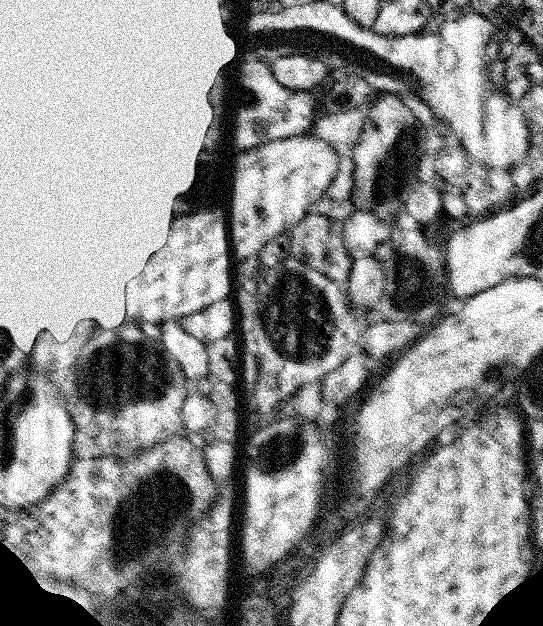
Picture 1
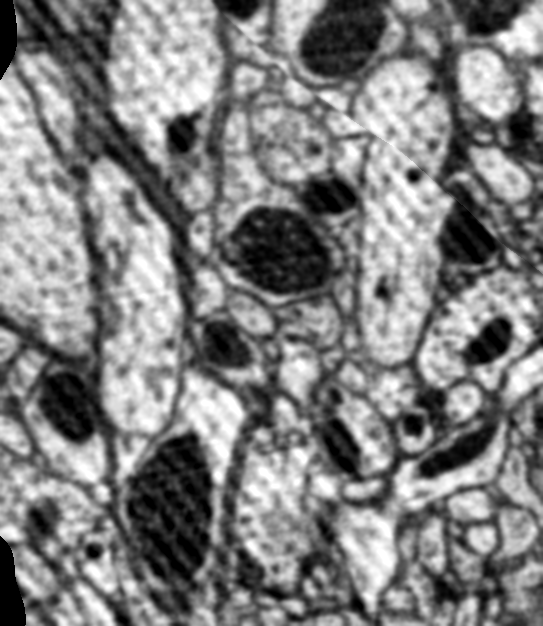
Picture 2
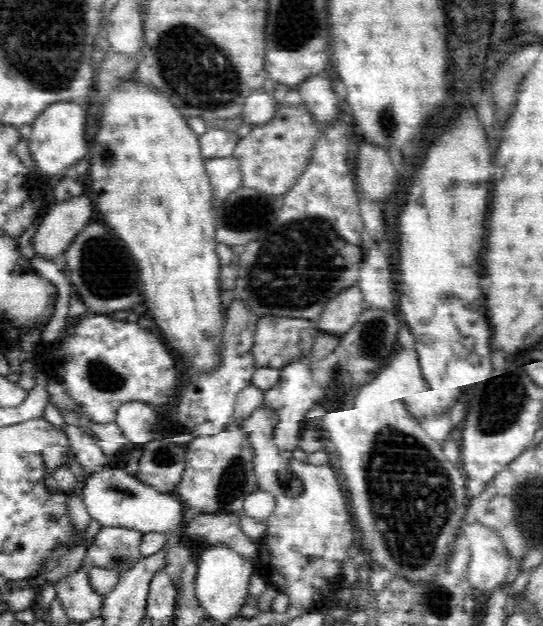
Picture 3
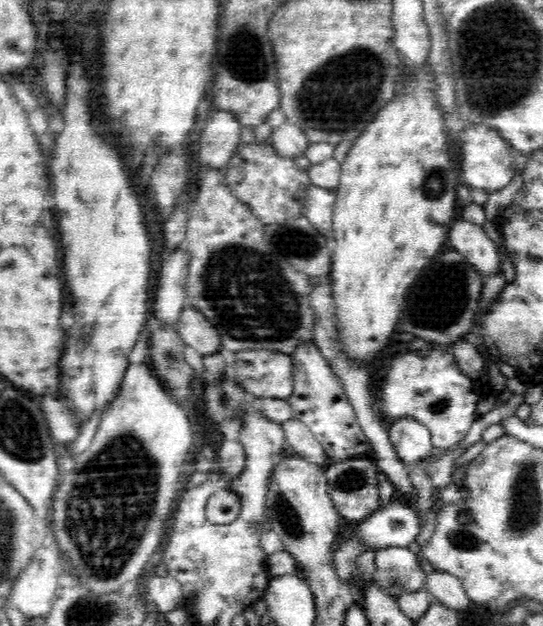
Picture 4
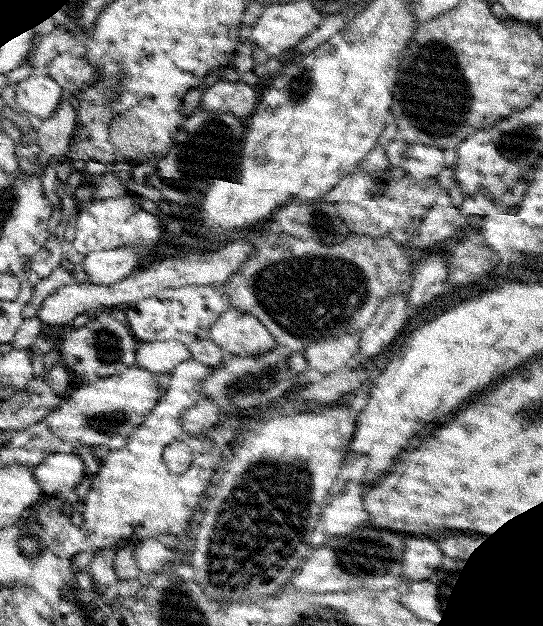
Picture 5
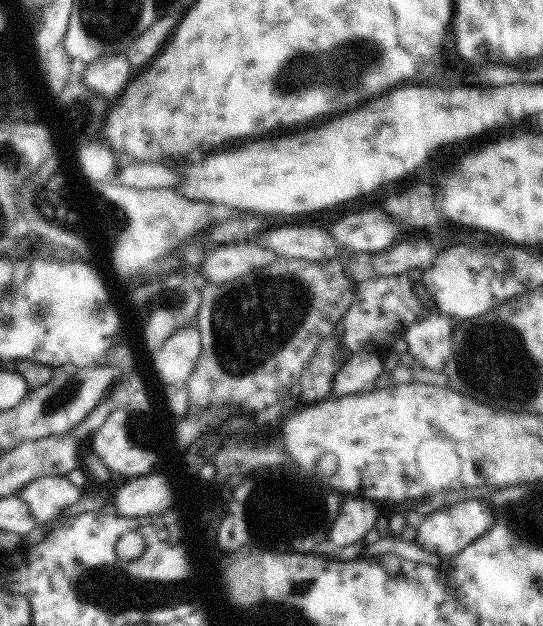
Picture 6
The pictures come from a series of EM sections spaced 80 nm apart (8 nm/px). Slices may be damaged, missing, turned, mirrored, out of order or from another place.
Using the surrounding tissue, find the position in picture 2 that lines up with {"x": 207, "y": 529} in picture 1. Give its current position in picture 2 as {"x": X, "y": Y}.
{"x": 205, "y": 14}

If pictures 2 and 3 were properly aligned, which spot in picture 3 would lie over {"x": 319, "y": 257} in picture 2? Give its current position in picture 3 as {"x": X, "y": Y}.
{"x": 266, "y": 274}

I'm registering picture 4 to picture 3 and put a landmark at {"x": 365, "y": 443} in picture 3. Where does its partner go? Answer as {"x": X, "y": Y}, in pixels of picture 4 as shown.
{"x": 147, "y": 468}

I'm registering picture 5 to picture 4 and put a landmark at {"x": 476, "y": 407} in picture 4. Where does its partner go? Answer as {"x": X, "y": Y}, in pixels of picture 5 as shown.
{"x": 77, "y": 205}

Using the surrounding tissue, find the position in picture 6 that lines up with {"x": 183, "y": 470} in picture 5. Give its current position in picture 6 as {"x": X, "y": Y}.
{"x": 90, "y": 293}

